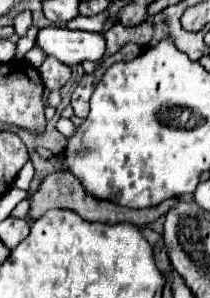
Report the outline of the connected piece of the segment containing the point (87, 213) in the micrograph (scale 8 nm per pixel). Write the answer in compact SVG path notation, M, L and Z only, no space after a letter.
M51 172L51 174L47 174L43 180L41 180L41 184L39 184L39 188L31 194L31 198L29 198L29 202L31 202L31 208L29 208L29 220L37 220L37 218L41 218L47 210L53 210L53 208L65 208L65 210L71 210L71 212L77 212L83 220L99 220L99 222L107 222L107 224L117 224L117 222L131 222L131 224L135 224L135 226L139 226L139 228L143 228L143 226L147 226L149 222L153 222L153 220L157 220L159 216L163 216L177 200L173 198L173 200L165 200L163 204L159 204L159 206L155 206L155 208L147 208L147 210L129 210L129 208L123 208L123 206L117 206L117 204L111 204L111 202L99 202L99 200L95 200L95 198L91 198L91 196L87 196L85 194L85 190L83 190L83 186L69 174L69 172Z

